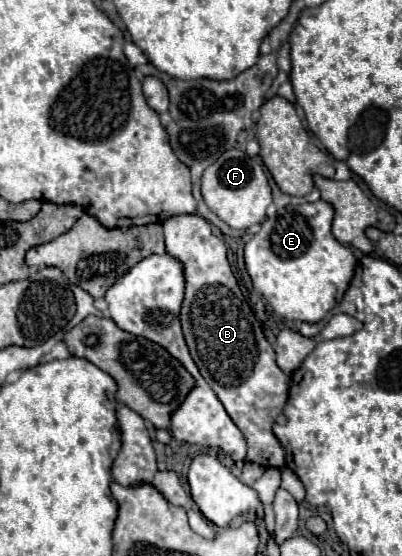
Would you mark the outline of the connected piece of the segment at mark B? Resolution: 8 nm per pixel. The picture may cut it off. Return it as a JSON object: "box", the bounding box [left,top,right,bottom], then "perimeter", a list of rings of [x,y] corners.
{"box":[164,214,290,468],"perimeter":[[[182,214],[172,216],[164,224],[164,238],[166,238],[166,252],[178,258],[184,264],[186,274],[186,298],[182,304],[180,320],[182,320],[182,332],[186,338],[186,344],[190,348],[190,354],[200,368],[200,374],[208,382],[208,386],[216,392],[218,400],[226,408],[232,422],[240,428],[240,432],[246,438],[248,444],[248,462],[256,462],[260,466],[272,466],[280,468],[284,466],[284,448],[278,442],[278,438],[272,434],[272,424],[276,416],[282,412],[286,400],[288,400],[288,388],[290,378],[278,368],[274,360],[274,348],[264,338],[262,326],[256,320],[254,312],[250,310],[248,302],[244,300],[240,286],[232,274],[232,268],[226,258],[226,244],[212,234],[212,226],[200,218],[198,214]]]}

